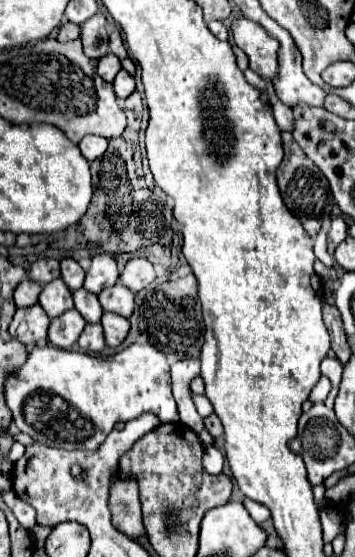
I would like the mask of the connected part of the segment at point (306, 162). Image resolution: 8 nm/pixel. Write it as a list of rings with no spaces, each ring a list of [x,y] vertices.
[[[282,132],[282,144],[284,144],[284,160],[282,160],[282,166],[276,172],[282,200],[284,200],[286,208],[300,220],[300,224],[304,226],[304,230],[310,236],[316,236],[318,230],[328,220],[328,216],[332,214],[334,196],[330,192],[328,180],[324,178],[324,174],[320,172],[320,168],[296,144],[296,140],[292,138],[292,132]]]

